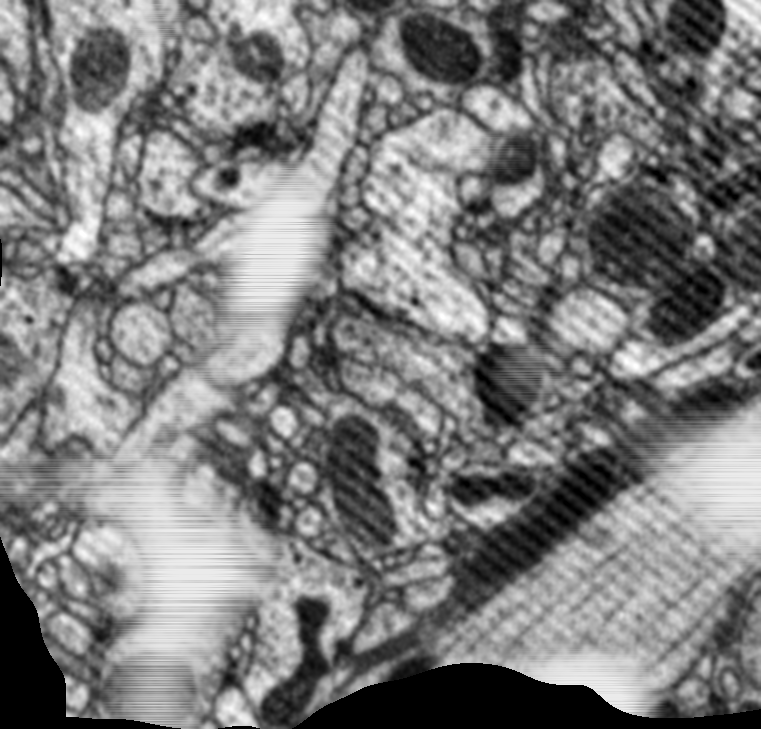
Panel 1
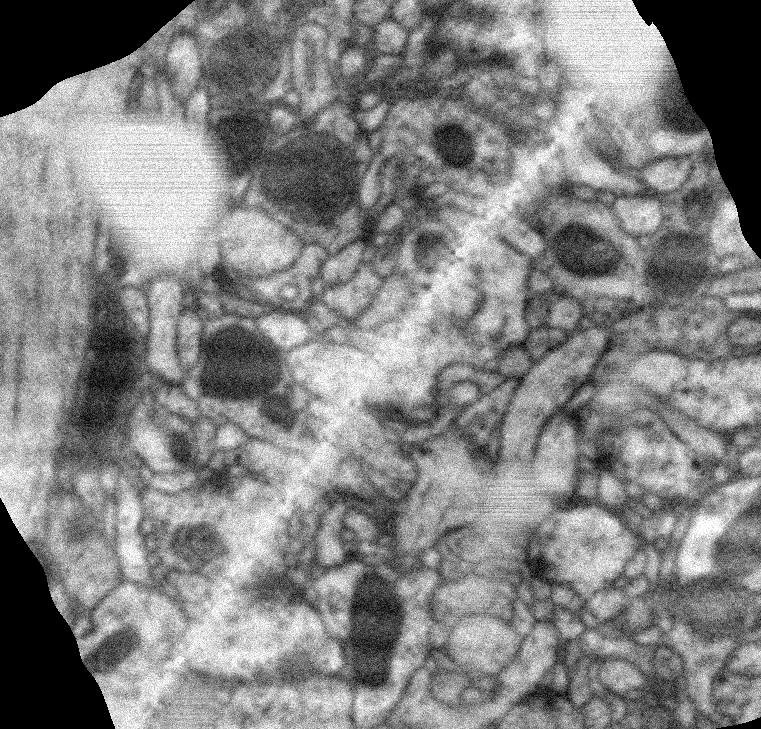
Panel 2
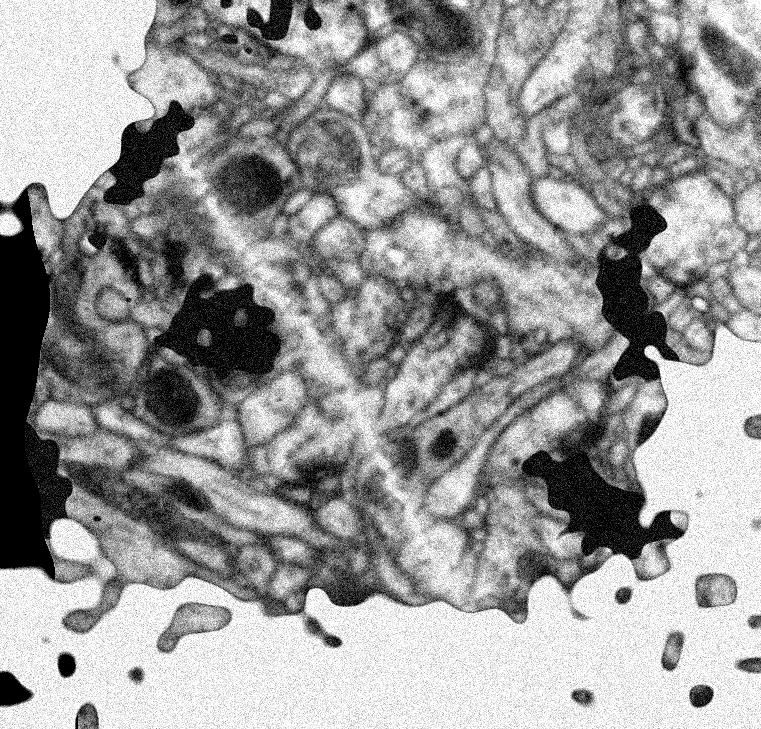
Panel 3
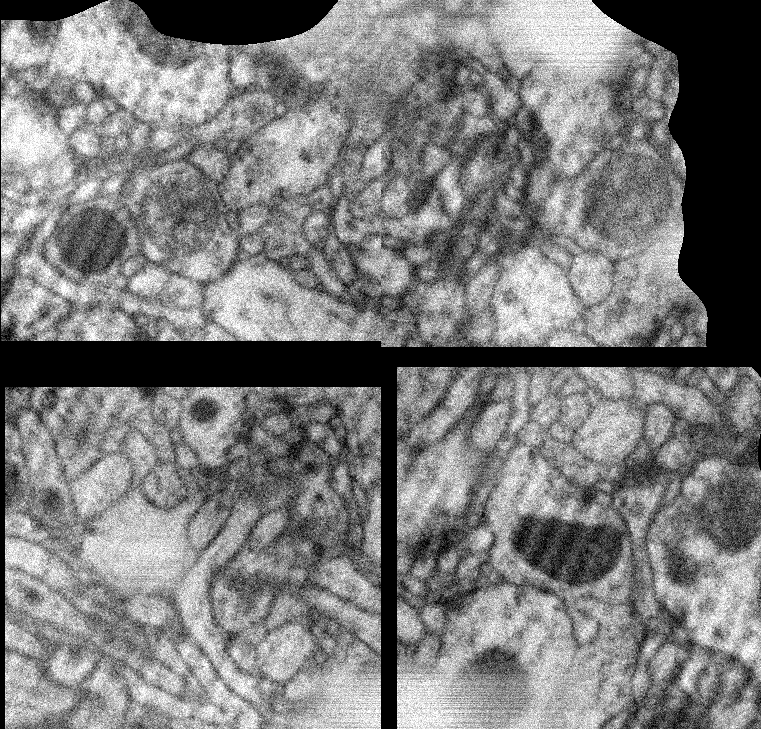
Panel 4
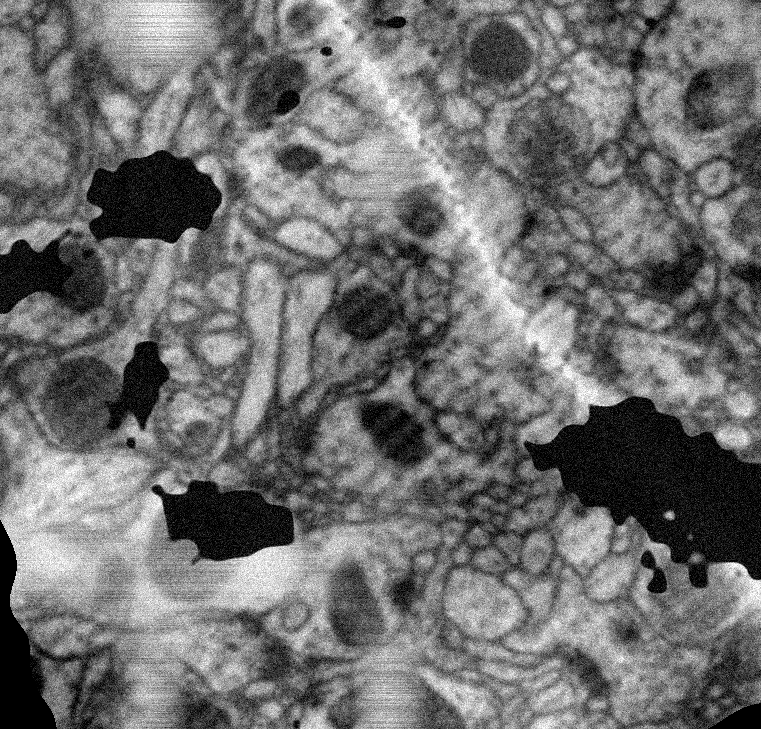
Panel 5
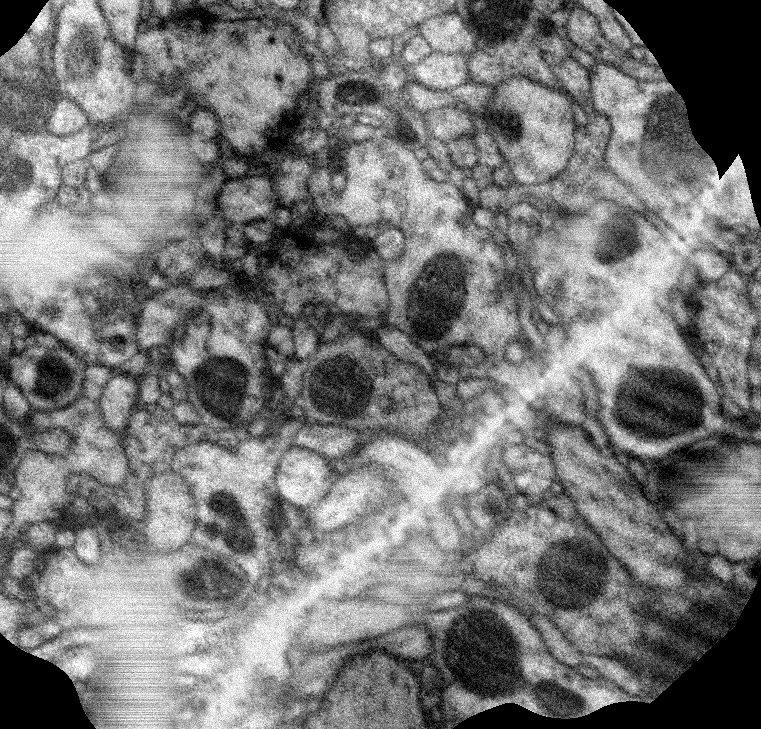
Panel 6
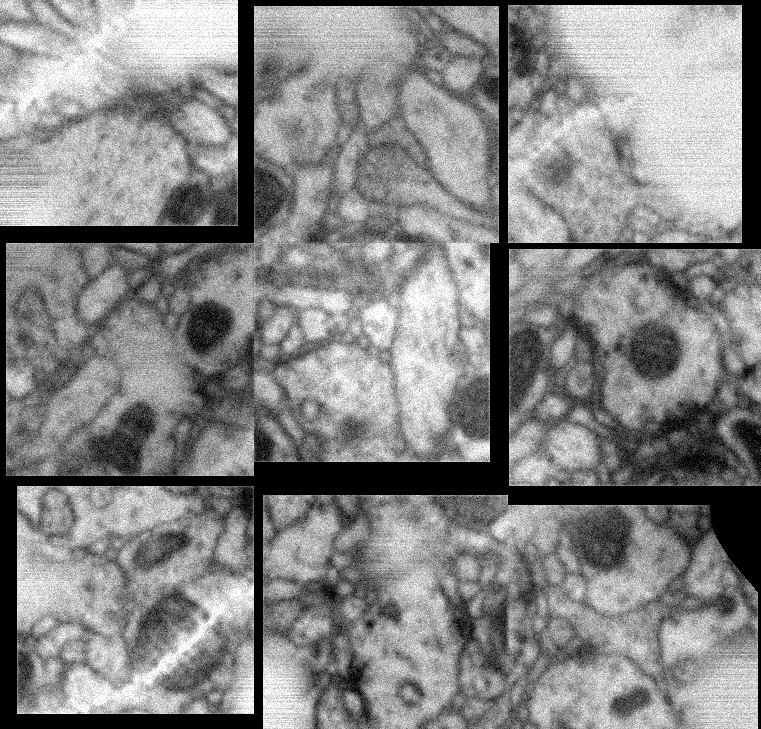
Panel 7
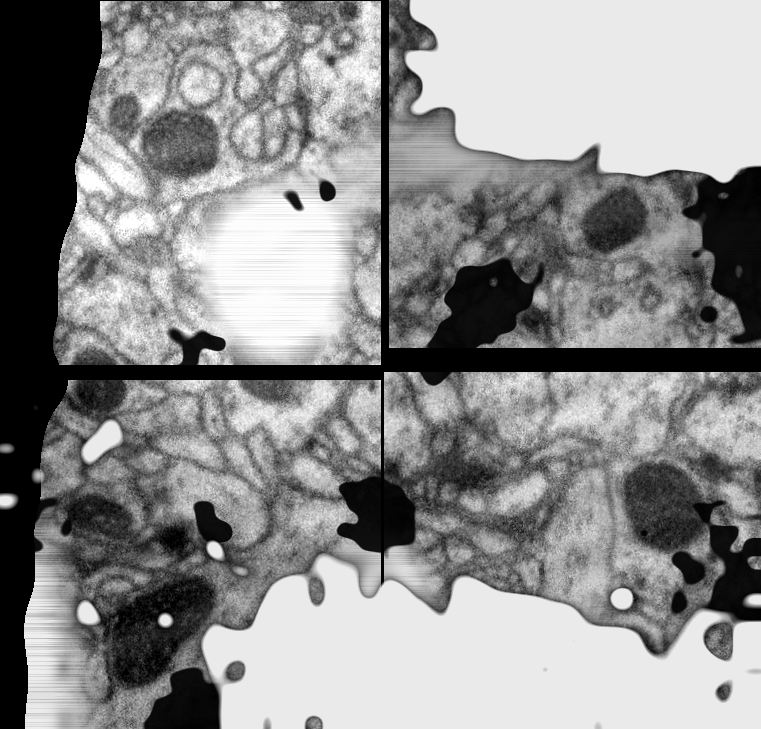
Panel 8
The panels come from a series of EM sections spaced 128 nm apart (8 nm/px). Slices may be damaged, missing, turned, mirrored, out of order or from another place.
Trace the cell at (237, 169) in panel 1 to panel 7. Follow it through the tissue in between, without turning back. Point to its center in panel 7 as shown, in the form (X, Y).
(572, 447)

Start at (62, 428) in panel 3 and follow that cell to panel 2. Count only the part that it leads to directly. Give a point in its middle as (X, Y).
(182, 65)

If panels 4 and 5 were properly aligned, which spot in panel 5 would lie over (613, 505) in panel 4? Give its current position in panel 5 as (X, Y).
(401, 621)

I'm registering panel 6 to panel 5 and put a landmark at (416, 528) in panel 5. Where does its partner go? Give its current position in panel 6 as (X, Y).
(505, 237)

